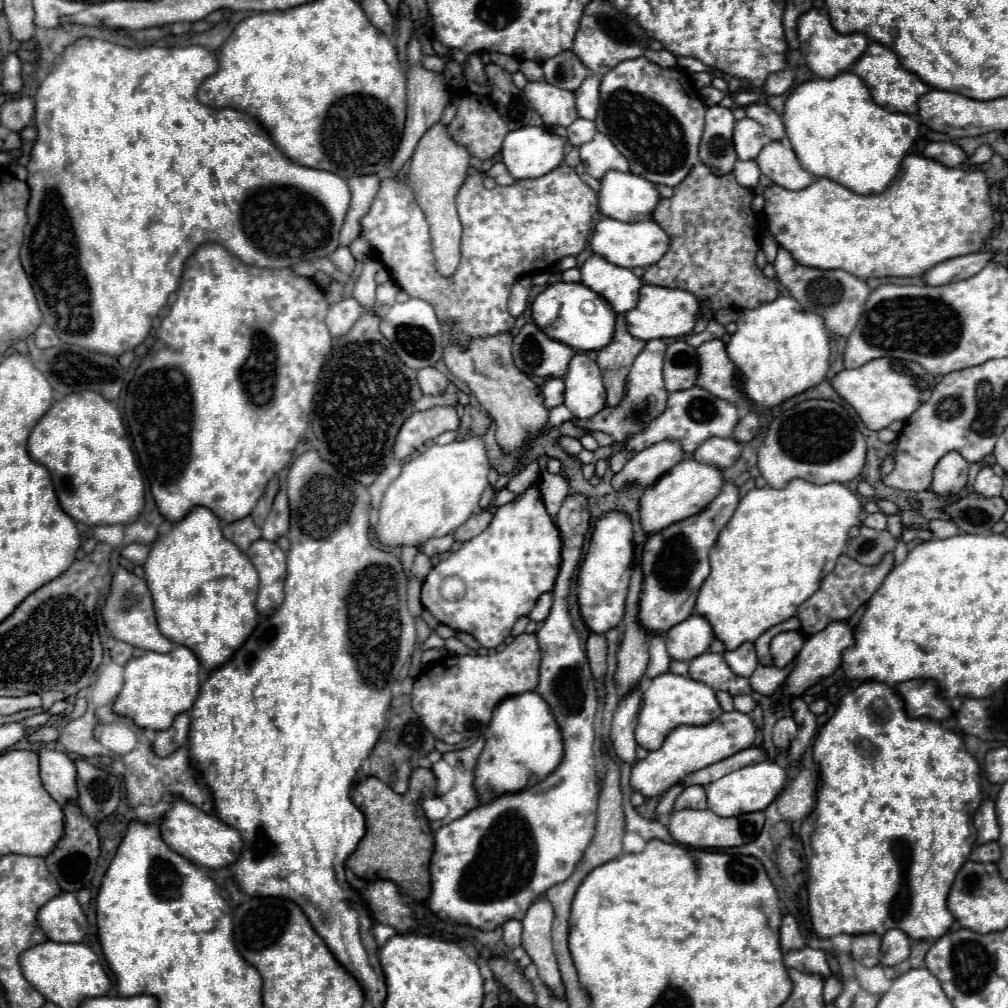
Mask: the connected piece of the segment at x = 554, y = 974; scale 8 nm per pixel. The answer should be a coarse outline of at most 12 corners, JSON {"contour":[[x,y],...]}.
{"contour":[[541,897],[523,917],[523,949],[557,999],[565,987],[551,943],[553,907]]}

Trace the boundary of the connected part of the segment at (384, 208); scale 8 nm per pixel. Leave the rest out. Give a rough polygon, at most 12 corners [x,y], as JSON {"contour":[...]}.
{"contour":[[561,163],[457,195],[461,265],[433,269],[403,177],[361,235],[453,335],[511,331],[513,283],[577,257],[595,191]]}

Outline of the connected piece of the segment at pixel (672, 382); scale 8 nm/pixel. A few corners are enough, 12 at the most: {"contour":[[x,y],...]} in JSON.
{"contour":[[683,339],[667,347],[663,377],[669,393],[695,385],[695,349]]}

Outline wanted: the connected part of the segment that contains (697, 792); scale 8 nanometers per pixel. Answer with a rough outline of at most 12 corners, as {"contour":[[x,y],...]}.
{"contour":[[685,787],[673,811],[707,809],[705,787]]}

